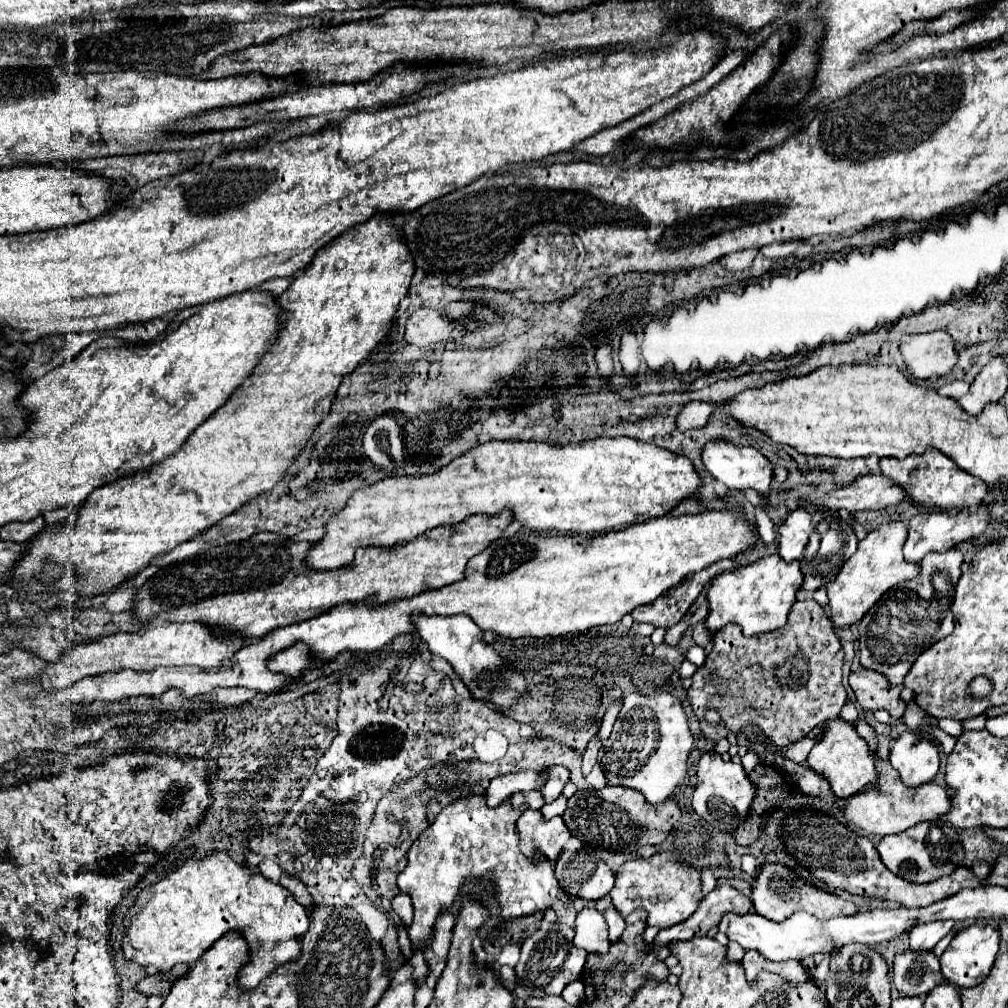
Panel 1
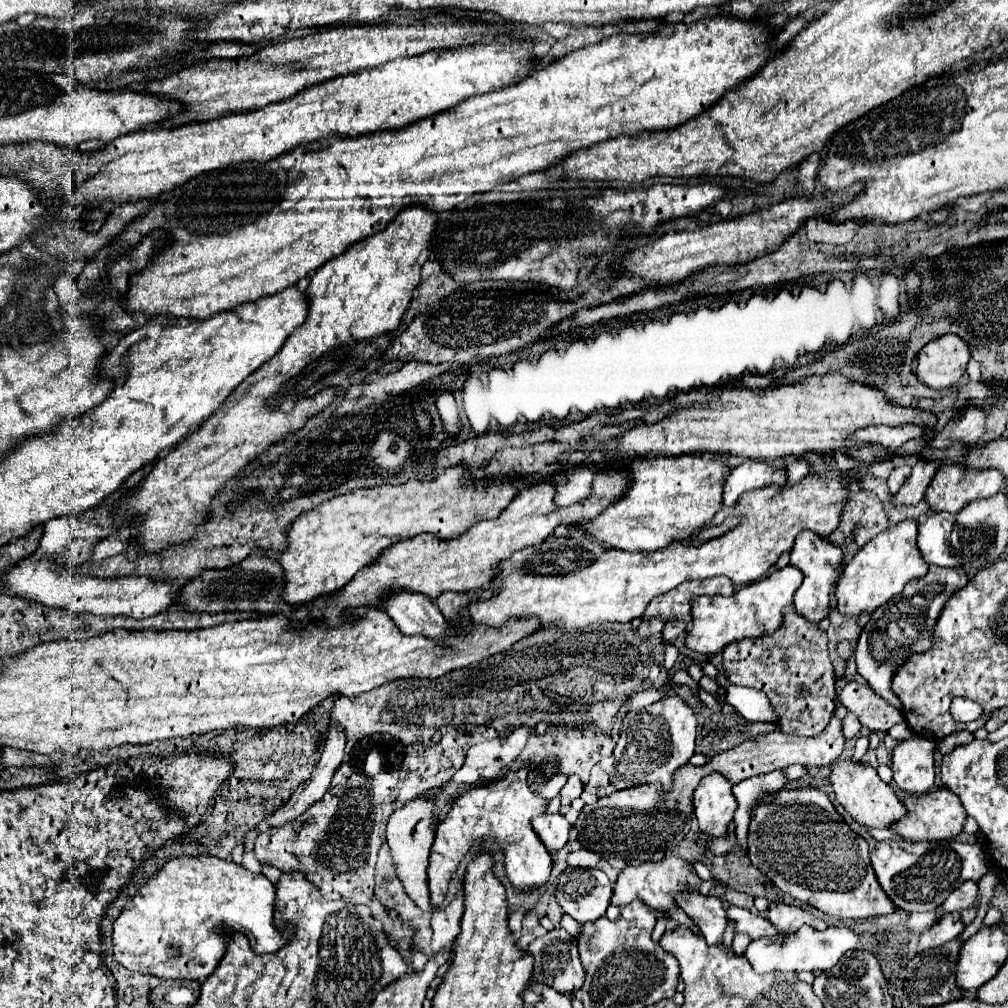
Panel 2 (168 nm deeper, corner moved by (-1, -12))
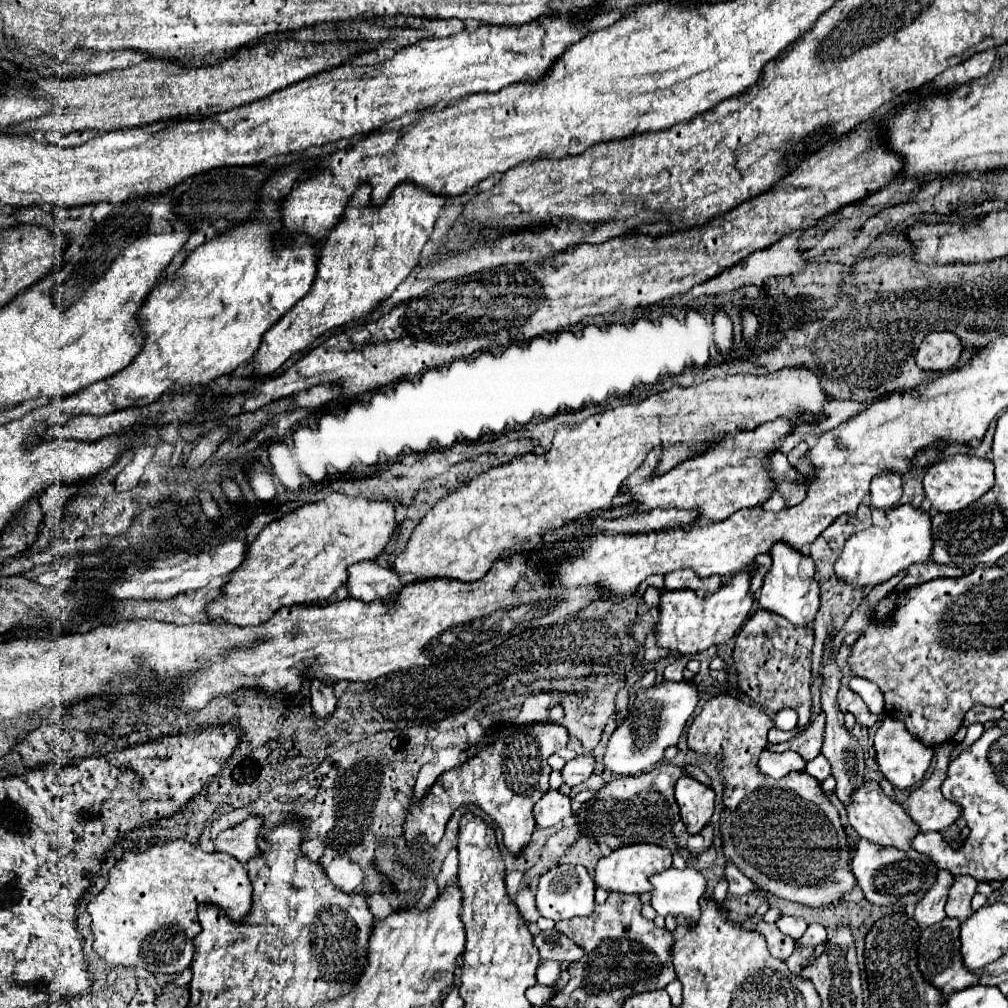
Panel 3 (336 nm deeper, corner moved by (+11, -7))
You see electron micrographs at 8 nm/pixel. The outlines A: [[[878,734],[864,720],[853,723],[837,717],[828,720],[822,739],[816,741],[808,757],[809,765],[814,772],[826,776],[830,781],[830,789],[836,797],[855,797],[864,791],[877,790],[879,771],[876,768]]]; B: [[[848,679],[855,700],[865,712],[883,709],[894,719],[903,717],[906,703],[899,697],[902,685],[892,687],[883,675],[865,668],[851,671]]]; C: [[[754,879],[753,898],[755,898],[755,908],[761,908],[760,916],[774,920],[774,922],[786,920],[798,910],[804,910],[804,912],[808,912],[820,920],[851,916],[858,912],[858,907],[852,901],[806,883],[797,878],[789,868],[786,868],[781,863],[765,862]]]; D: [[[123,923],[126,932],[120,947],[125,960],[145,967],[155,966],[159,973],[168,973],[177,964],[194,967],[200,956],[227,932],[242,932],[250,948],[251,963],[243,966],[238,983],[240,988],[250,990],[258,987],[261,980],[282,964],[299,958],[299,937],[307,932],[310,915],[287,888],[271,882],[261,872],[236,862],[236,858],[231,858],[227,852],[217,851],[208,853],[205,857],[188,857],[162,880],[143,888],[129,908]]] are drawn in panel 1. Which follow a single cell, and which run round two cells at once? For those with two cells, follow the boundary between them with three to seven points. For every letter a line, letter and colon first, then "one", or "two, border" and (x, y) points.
A: two, border (854, 726), (856, 733), (874, 754)
B: one
C: one
D: one

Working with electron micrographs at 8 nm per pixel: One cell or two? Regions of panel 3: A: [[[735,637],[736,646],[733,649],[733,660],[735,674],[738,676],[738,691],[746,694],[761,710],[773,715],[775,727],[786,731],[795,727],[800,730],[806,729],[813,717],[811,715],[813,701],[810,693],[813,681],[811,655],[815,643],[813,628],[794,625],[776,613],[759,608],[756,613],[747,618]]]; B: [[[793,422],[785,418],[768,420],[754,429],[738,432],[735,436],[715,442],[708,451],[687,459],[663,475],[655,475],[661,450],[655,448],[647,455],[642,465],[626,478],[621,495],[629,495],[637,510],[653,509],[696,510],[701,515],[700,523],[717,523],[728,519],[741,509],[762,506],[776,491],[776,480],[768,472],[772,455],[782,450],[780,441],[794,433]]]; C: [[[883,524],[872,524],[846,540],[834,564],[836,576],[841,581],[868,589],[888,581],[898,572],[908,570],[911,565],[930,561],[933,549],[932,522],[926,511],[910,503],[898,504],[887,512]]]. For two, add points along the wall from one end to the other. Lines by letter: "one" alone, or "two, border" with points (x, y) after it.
A: two, border (774, 715), (778, 710), (788, 707), (797, 715), (797, 726)
B: one
C: one

